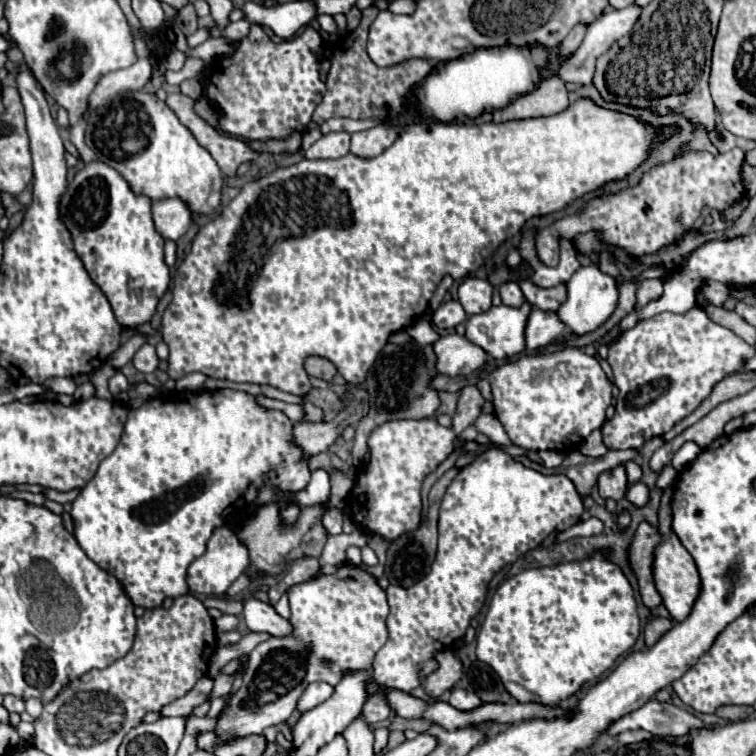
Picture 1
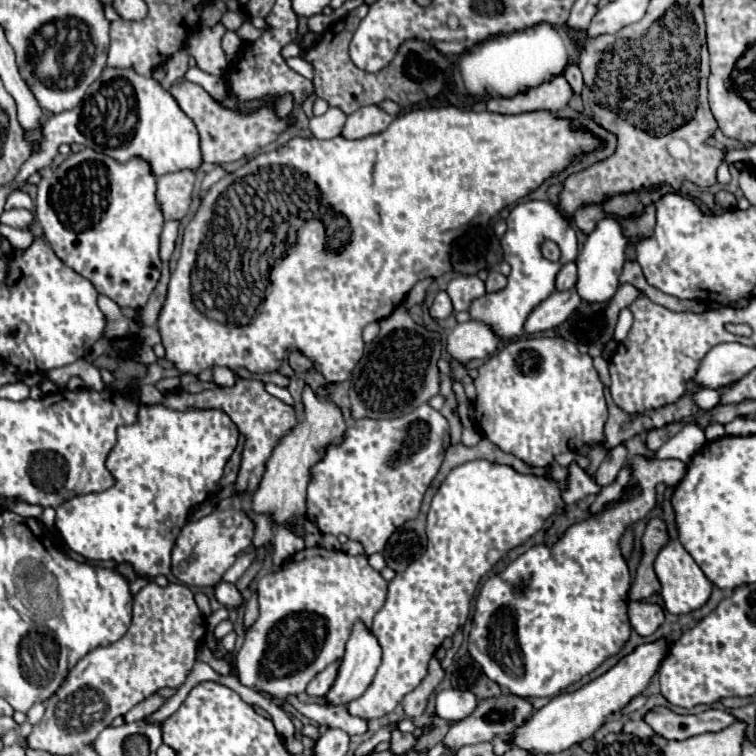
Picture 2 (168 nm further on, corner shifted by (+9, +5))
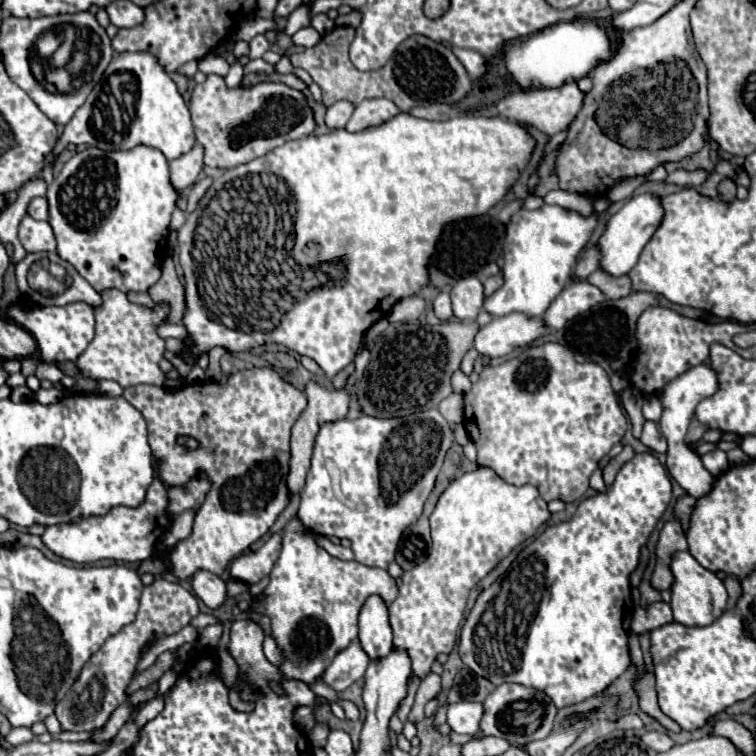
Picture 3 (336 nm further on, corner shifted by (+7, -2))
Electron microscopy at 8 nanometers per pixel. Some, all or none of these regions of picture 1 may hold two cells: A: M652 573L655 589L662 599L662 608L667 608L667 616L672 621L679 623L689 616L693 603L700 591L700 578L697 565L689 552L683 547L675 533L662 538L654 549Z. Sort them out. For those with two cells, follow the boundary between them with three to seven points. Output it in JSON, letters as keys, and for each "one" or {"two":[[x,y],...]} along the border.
{"A":"one"}

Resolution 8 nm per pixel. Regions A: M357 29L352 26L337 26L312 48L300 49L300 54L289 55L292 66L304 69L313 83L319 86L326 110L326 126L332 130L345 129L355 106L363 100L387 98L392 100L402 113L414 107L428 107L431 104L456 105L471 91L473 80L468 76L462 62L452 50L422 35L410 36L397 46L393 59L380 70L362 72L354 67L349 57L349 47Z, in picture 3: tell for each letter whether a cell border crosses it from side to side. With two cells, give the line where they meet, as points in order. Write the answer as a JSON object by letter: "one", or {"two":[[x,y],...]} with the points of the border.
{"A":{"two":[[328,107],[339,99],[346,99],[354,107]]}}

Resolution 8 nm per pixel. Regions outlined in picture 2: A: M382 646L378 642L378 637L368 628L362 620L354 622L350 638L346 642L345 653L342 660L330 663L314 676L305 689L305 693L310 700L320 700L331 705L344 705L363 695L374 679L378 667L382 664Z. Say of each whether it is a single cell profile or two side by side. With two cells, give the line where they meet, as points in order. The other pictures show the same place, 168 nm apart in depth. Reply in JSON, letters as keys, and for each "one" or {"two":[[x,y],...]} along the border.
{"A":{"two":[[339,661],[335,679],[327,693],[322,697]]}}

